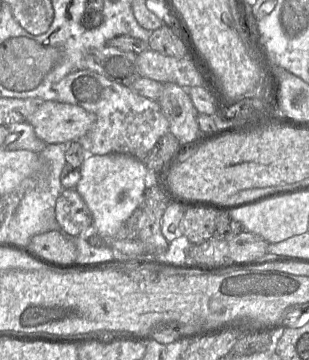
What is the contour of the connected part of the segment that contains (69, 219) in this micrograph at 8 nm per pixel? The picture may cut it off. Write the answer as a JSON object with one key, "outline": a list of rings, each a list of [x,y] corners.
{"outline":[[[64,189],[59,194],[55,218],[60,230],[67,236],[81,236],[88,240],[96,234],[92,227],[91,212],[75,189]]]}

